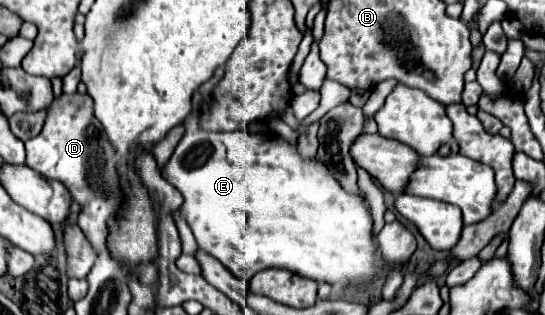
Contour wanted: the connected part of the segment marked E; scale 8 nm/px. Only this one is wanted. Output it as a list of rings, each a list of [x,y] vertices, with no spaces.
[[[191,113],[185,121],[185,135],[177,143],[167,165],[161,169],[161,177],[181,193],[183,205],[179,211],[191,227],[199,249],[209,253],[243,281],[249,281],[257,271],[283,267],[315,281],[363,285],[369,283],[385,265],[371,235],[373,221],[365,199],[343,193],[341,185],[337,185],[325,165],[315,159],[301,159],[297,147],[281,137],[267,137],[261,133],[251,135],[245,131],[203,131],[199,129],[197,115]]]

